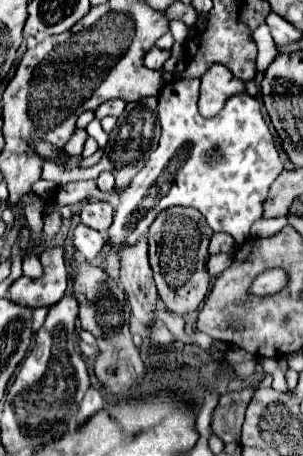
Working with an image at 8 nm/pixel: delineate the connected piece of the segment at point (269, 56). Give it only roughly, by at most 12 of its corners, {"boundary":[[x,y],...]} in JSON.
{"boundary":[[267,24],[253,32],[256,68],[264,72],[277,54]]}

